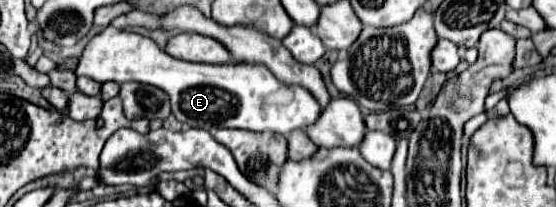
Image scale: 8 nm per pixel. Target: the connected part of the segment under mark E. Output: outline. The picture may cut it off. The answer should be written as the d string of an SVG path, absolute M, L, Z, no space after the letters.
M108 25L96 35L84 49L78 67L77 77L88 76L100 83L136 81L154 85L168 93L172 115L190 127L206 129L216 133L220 127L246 129L246 131L272 131L288 135L294 129L306 129L320 115L320 103L300 85L284 85L272 77L264 65L248 63L190 63L170 57L150 37L126 33Z

